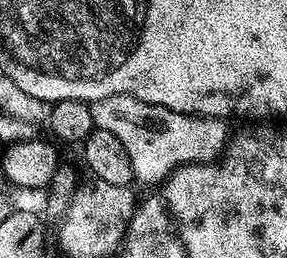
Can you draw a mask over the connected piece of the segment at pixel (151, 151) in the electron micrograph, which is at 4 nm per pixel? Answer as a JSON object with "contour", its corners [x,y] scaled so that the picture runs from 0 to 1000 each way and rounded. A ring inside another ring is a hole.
{"contour":[[[394,368],[314,399],[321,469],[345,508],[394,516],[460,609],[467,690],[488,713],[575,698],[617,647],[652,632],[725,632],[777,597],[794,554],[791,481],[711,446],[613,438],[456,368]]]}

